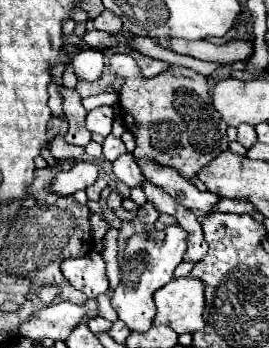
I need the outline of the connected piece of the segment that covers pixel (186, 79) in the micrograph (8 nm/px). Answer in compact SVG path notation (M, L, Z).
M112 53L108 63L116 77L122 79L118 103L126 129L136 137L136 149L132 153L136 159L146 157L168 165L190 181L206 163L228 149L228 125L212 107L204 75L186 67L172 67L156 77L144 77L138 63L126 53Z

